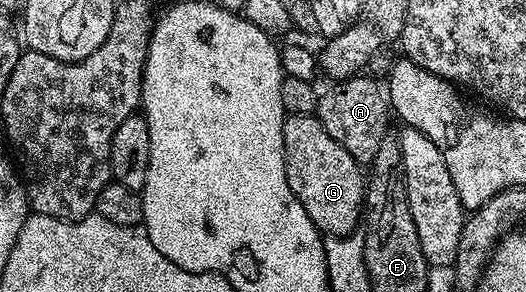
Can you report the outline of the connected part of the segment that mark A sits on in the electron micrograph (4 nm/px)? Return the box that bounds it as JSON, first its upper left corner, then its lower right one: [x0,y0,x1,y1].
[319,76,389,164]

